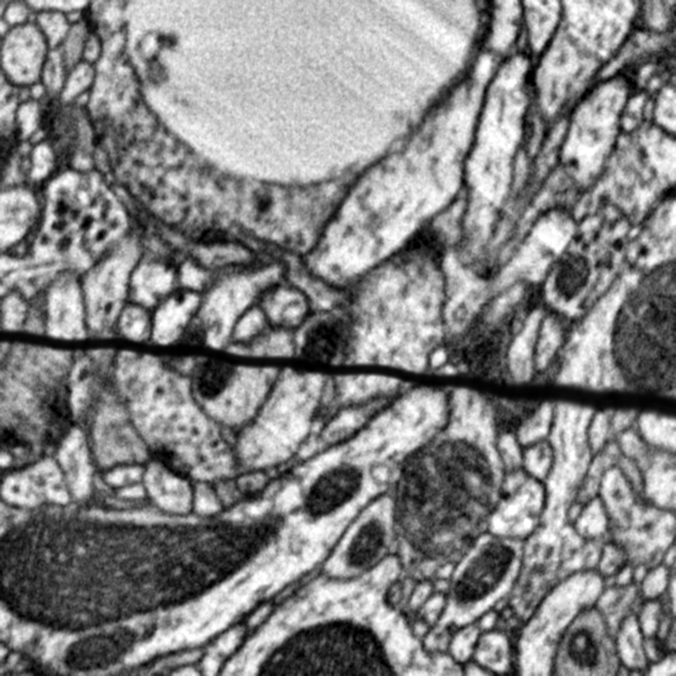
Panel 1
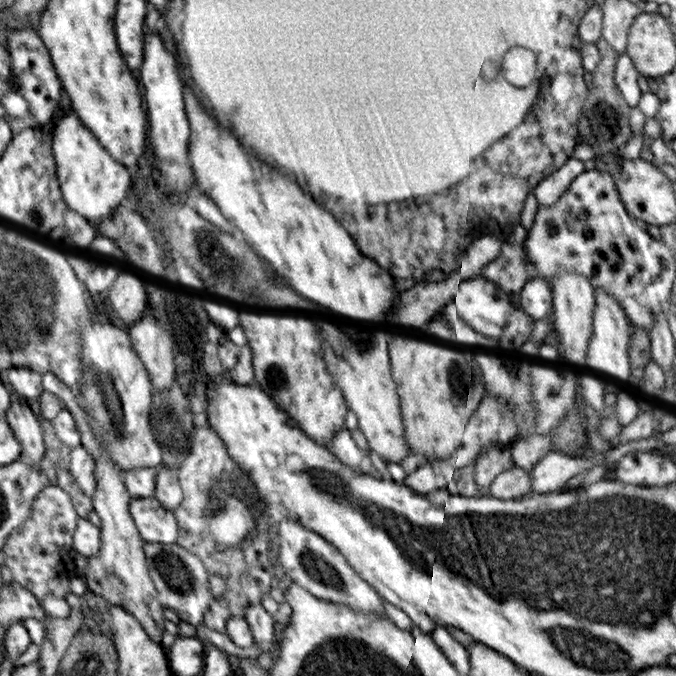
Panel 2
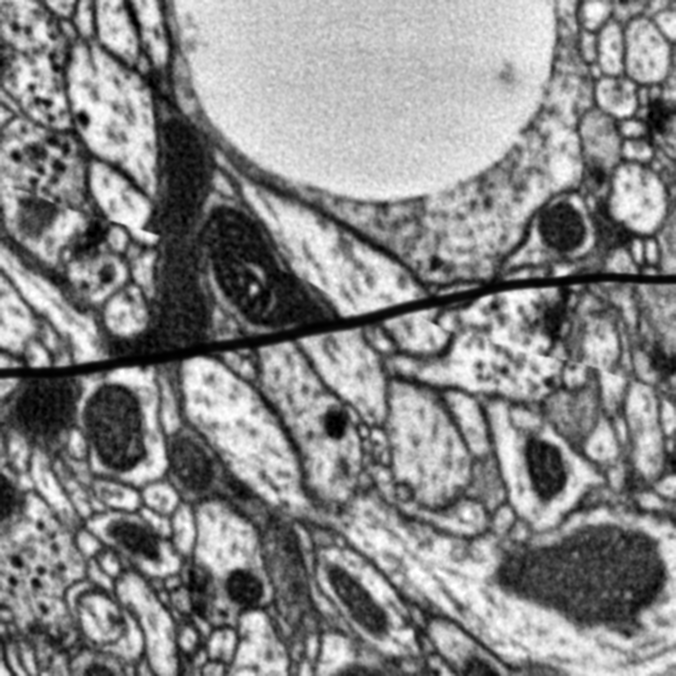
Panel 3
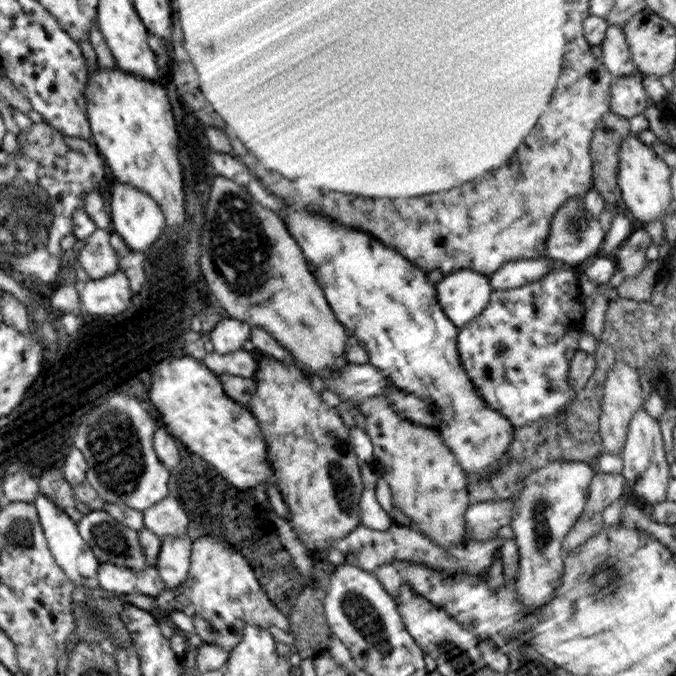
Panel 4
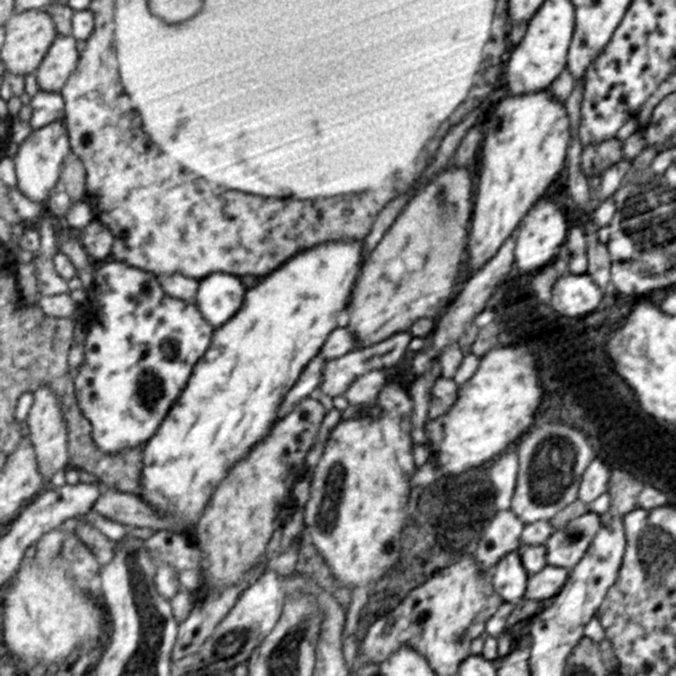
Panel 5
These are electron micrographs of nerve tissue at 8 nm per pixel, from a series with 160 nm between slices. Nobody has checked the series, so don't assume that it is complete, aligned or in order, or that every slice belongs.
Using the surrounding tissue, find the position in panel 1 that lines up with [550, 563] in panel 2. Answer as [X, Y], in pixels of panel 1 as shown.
[130, 568]

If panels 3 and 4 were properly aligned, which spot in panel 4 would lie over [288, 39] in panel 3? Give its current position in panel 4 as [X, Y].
[296, 35]

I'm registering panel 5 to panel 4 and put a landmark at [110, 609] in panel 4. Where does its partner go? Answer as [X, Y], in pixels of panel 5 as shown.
[565, 609]

